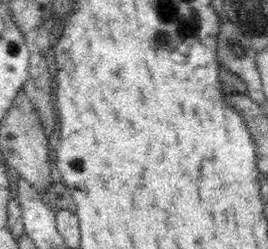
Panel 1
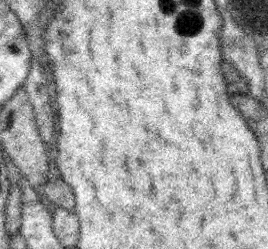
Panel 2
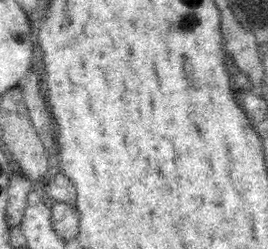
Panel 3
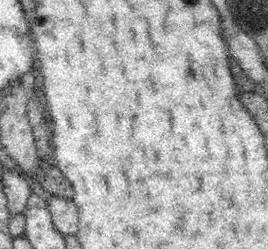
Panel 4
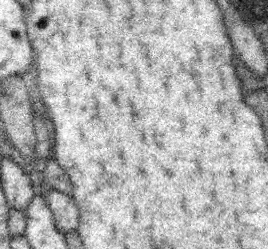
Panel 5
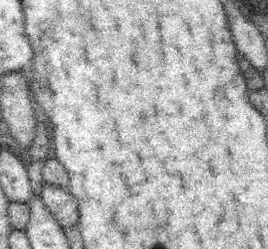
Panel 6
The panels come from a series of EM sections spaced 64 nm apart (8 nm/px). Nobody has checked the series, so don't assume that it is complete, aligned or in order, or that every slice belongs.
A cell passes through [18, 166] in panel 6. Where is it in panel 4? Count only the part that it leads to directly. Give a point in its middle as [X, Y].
[17, 187]

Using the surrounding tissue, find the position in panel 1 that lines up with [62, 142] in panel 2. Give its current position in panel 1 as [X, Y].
[61, 144]

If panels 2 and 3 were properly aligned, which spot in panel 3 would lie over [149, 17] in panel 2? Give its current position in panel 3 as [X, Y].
[148, 17]

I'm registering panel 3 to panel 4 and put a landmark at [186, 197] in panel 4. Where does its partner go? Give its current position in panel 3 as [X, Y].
[186, 199]

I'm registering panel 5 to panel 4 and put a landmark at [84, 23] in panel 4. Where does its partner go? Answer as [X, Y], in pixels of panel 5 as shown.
[82, 24]

